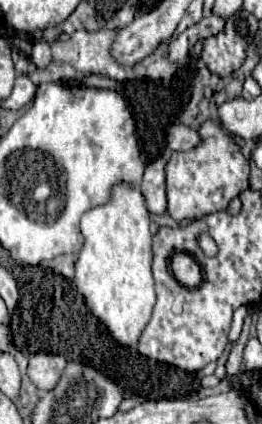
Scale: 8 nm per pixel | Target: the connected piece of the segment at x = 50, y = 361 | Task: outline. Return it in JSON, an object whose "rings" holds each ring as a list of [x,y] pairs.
{"rings":[[[39,353],[39,355],[33,355],[29,359],[27,375],[39,391],[51,391],[61,381],[61,375],[63,375],[65,367],[67,367],[65,357]]]}

